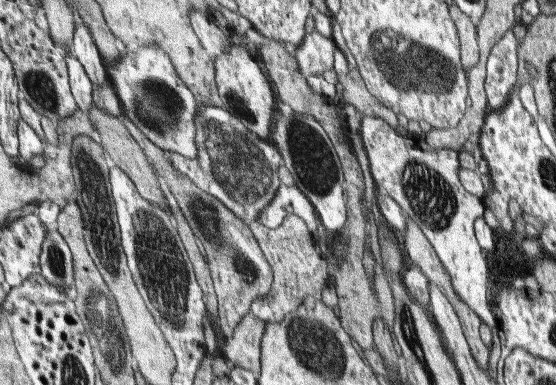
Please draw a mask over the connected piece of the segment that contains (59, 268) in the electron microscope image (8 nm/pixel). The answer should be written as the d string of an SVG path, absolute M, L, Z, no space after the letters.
M58 230L47 231L40 254L41 275L68 291L74 284L72 252Z

